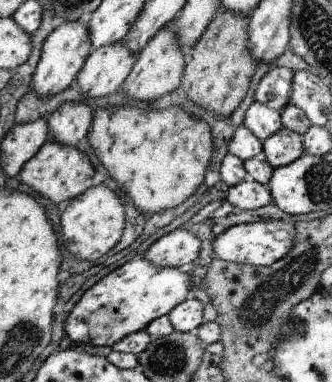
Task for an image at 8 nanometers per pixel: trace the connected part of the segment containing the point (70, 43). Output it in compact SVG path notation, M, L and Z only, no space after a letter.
M83 19L71 20L71 22L62 20L59 26L43 39L39 62L35 65L30 82L31 89L35 90L39 98L63 92L67 86L73 84L76 74L91 51L86 23L87 21Z

